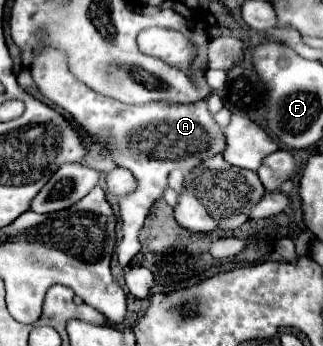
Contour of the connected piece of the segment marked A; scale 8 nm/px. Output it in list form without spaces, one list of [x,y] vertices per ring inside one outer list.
[[[45,49],[33,63],[31,75],[39,91],[51,99],[55,105],[65,109],[91,137],[99,139],[113,151],[113,159],[119,167],[127,167],[139,187],[119,199],[121,219],[123,219],[123,241],[117,245],[117,257],[123,267],[141,251],[139,231],[153,203],[163,197],[169,187],[167,177],[173,169],[191,171],[195,165],[203,163],[211,155],[221,155],[225,147],[223,129],[215,123],[213,113],[207,109],[207,101],[197,101],[191,105],[167,105],[167,103],[147,103],[147,105],[123,105],[111,97],[99,95],[79,83],[67,69],[67,59],[63,51]]]

